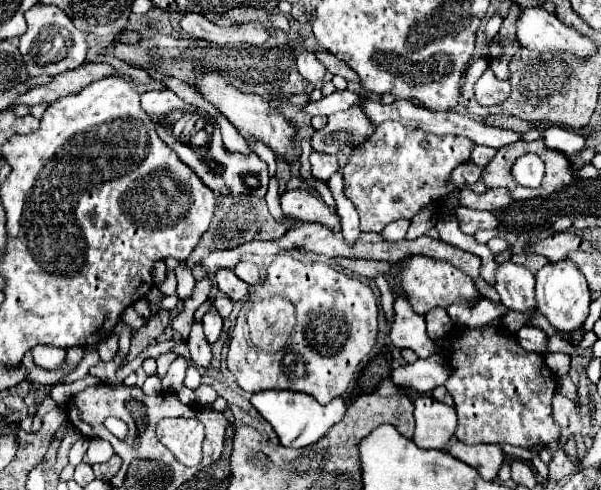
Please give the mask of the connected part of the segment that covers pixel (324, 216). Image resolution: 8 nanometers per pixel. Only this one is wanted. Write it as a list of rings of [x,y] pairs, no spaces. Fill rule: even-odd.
[[[287,190],[281,194],[281,210],[285,216],[293,216],[305,222],[321,222],[329,228],[341,230],[341,220],[335,212],[327,208],[321,198],[309,194],[307,190]]]

